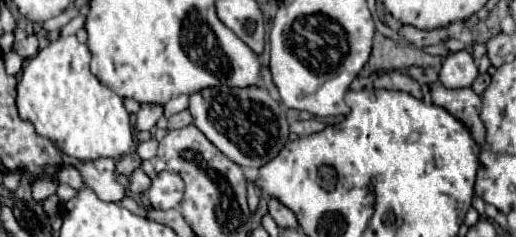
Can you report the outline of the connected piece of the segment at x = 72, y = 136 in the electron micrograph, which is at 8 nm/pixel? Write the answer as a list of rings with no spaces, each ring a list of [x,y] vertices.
[[[60,36],[52,40],[46,48],[42,48],[34,58],[24,64],[22,78],[18,82],[16,96],[18,114],[22,120],[34,124],[36,134],[54,142],[58,150],[76,160],[98,160],[104,156],[120,158],[132,148],[132,126],[130,116],[122,104],[122,98],[116,96],[110,88],[98,82],[98,78],[90,72],[90,50],[86,44],[80,44],[76,36]]]

